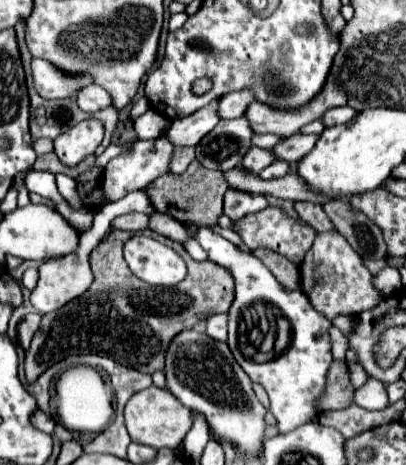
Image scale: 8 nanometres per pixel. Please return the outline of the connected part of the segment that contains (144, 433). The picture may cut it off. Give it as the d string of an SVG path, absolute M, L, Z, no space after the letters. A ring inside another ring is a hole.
M154 385L130 397L124 409L124 417L126 417L128 435L132 437L132 441L150 445L154 449L164 449L164 447L176 449L194 423L194 413L188 407L184 407L170 391L158 389Z

